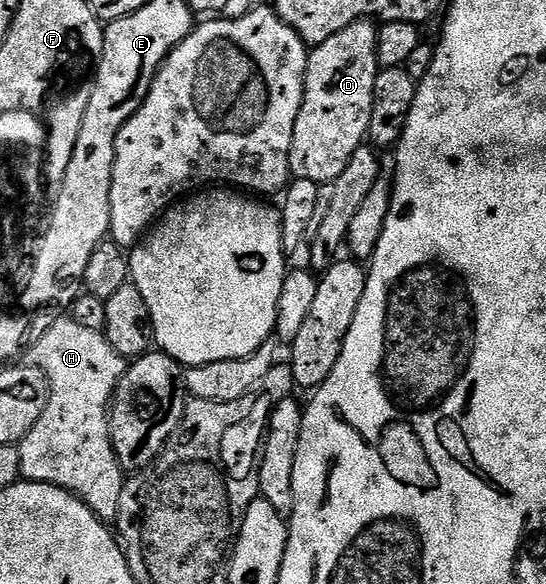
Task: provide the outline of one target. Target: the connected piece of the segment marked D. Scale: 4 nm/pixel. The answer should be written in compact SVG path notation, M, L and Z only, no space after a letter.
M363 19L336 31L332 39L313 46L306 58L304 99L296 127L292 131L290 171L294 177L312 179L312 183L329 185L348 167L352 151L367 140L370 132L372 99L378 74L378 25Z

